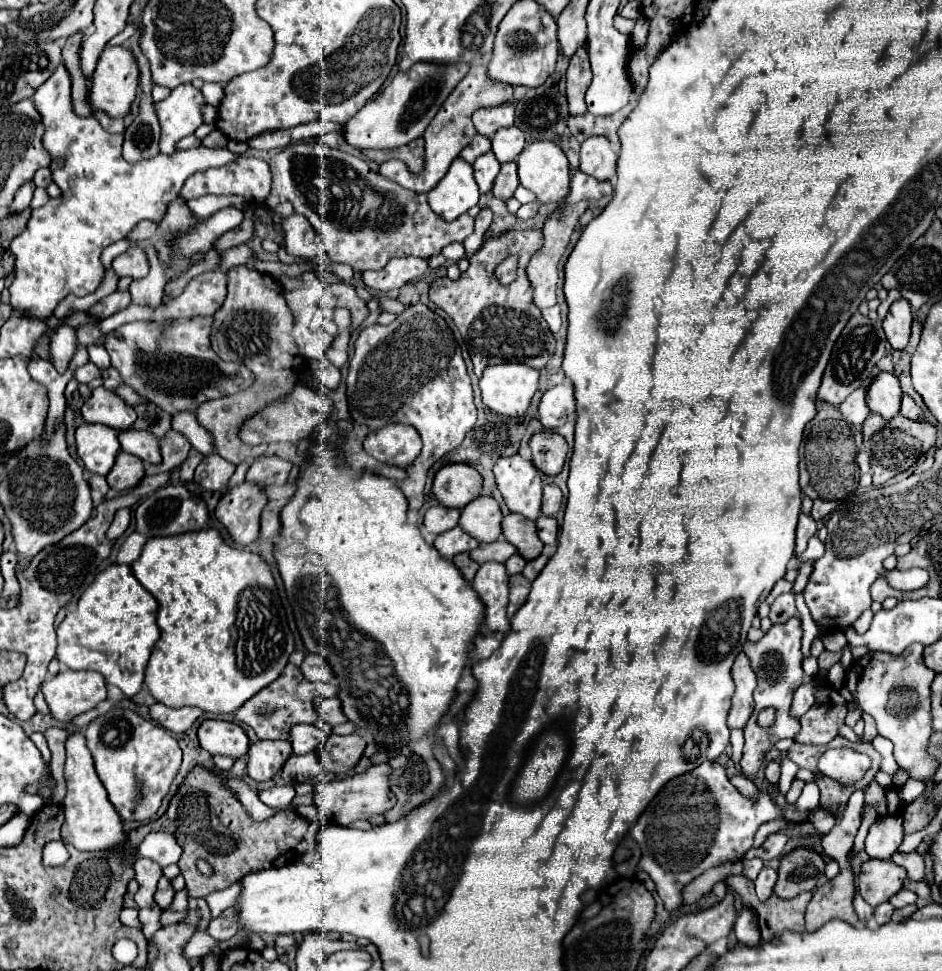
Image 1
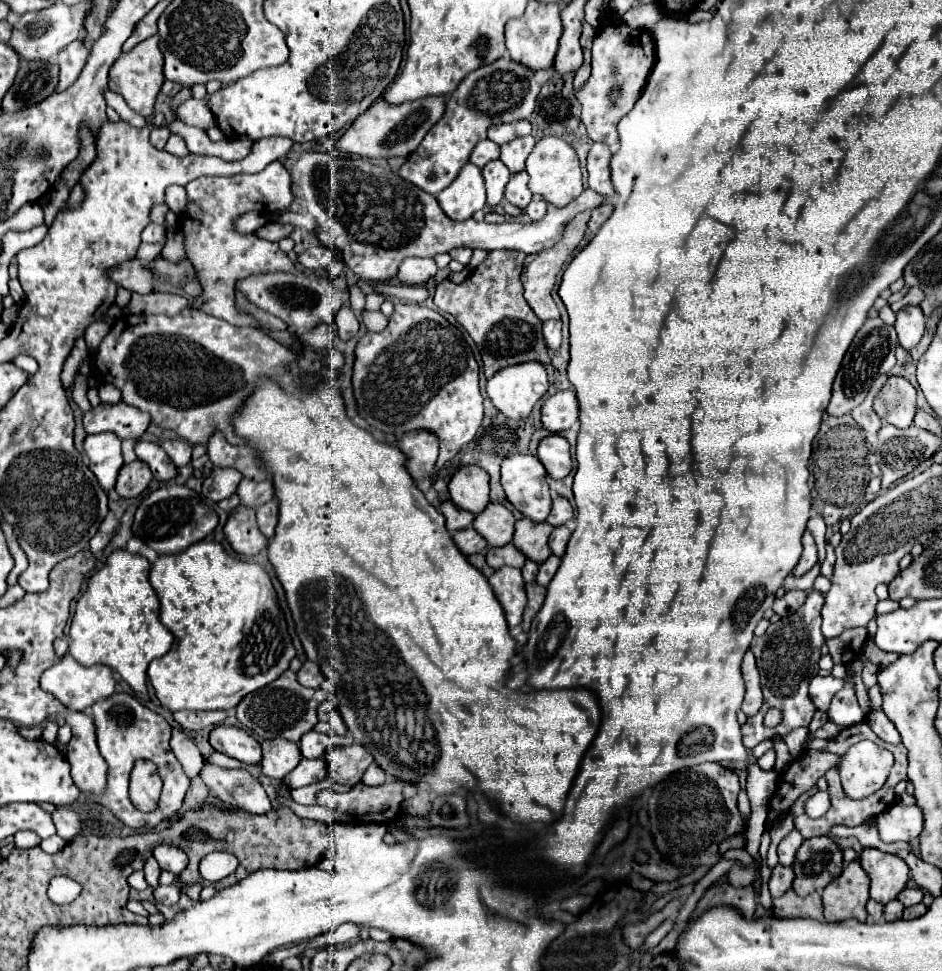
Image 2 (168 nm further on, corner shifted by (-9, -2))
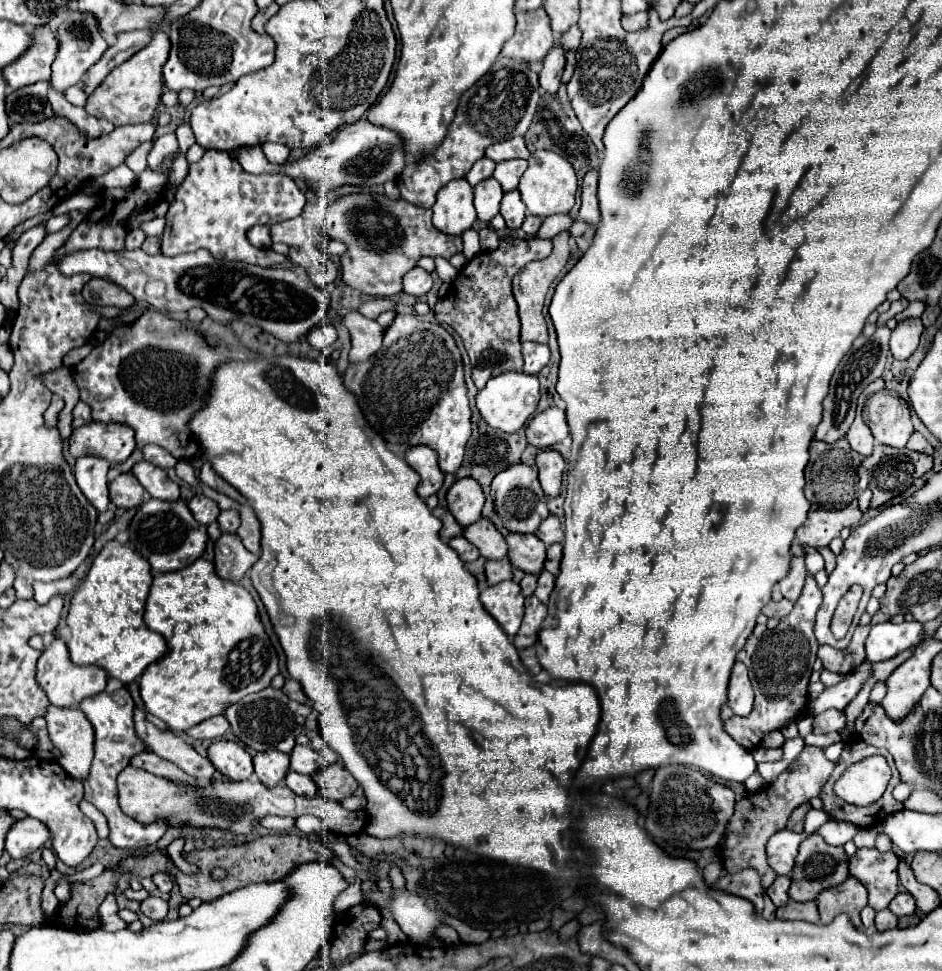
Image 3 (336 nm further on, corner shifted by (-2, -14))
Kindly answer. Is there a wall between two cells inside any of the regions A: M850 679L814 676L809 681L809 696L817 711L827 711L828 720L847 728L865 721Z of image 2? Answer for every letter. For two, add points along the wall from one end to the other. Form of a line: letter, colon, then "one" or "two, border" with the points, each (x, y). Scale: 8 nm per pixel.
A: two, border (846, 679), (843, 686), (829, 701), (827, 711)

